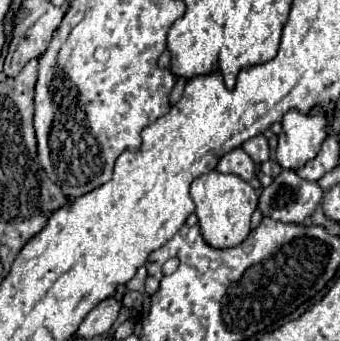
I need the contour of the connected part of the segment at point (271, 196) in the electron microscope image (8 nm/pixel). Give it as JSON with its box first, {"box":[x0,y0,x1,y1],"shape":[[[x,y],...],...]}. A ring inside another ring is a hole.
{"box":[258,169,324,223],"shape":[[[284,169],[270,187],[262,189],[258,207],[262,215],[270,215],[282,223],[304,223],[320,205],[324,189],[306,181],[292,169]]]}

